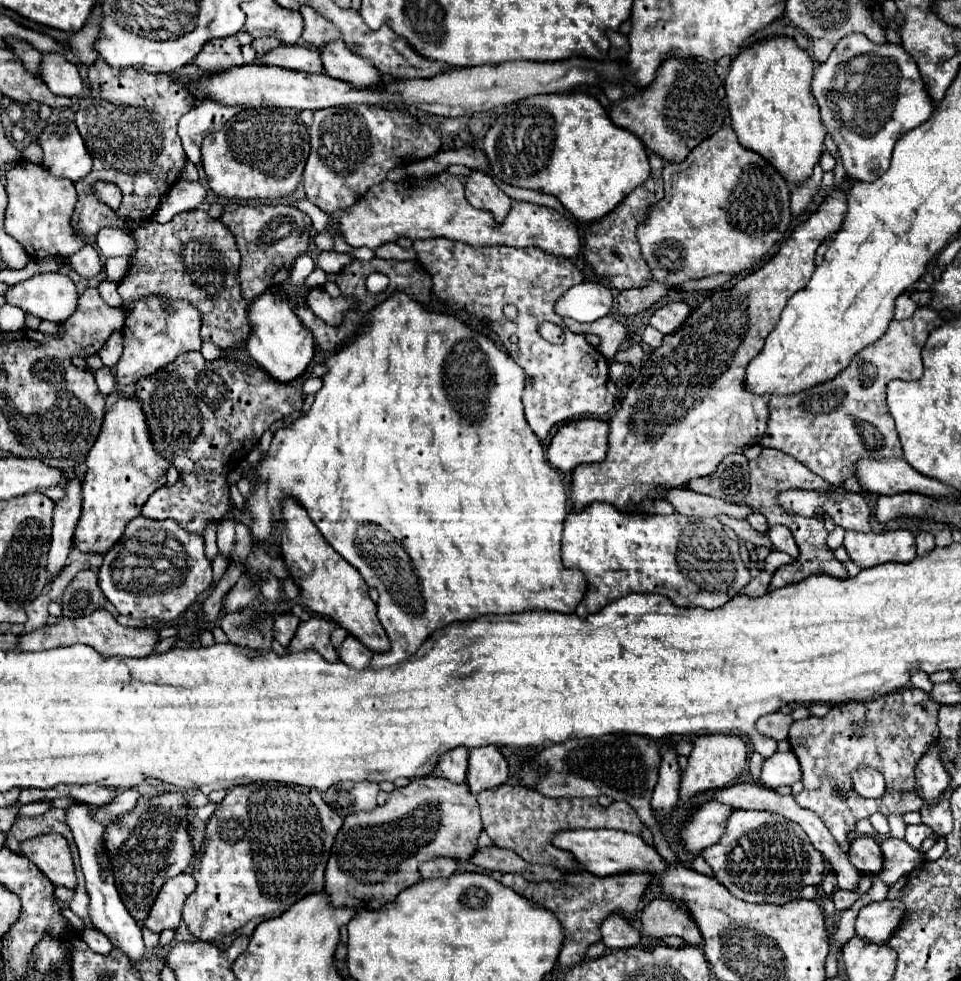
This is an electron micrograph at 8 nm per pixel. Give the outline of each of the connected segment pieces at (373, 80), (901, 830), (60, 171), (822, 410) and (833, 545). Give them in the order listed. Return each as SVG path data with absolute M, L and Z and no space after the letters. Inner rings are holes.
M341 39L327 43L319 51L323 55L323 67L329 77L351 83L355 89L373 89L383 85L381 73L367 59L353 55Z
M889 815L887 817L887 821L889 821L889 827L891 827L891 837L897 837L897 839L903 839L903 835L905 835L905 823L903 823L903 817L901 815Z
M49 121L37 137L43 149L43 167L53 177L81 181L91 171L91 157L73 121Z
M919 307L909 319L891 321L881 341L863 347L839 377L813 385L803 393L791 393L791 397L771 397L765 439L759 443L795 457L831 485L841 485L841 477L851 475L857 459L903 457L899 435L885 403L885 387L891 379L911 381L923 375L921 347L929 329L933 331L941 323L943 319L933 309ZM835 389L845 393L837 407Z
M836 525L835 529L829 533L827 545L832 551L836 550L842 545L845 531L846 530L843 527Z

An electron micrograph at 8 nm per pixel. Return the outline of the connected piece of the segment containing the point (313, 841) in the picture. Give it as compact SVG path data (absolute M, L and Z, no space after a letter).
M267 781L261 785L251 783L227 791L225 799L207 821L205 849L193 869L197 887L187 897L183 907L183 921L187 929L199 941L227 949L237 933L245 931L245 935L251 935L263 919L279 917L303 897L323 891L325 865L341 825L343 819L323 801L321 793L311 787Z

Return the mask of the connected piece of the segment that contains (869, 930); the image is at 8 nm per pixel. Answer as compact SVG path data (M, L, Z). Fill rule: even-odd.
M879 901L859 909L855 921L855 933L871 943L885 943L897 929L903 917L905 905L901 901Z

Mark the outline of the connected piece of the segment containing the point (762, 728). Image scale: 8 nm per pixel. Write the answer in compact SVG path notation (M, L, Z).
M771 713L767 717L761 717L757 721L757 731L765 737L771 737L775 741L781 741L781 739L787 739L787 729L791 725L791 715L785 715L785 713Z

